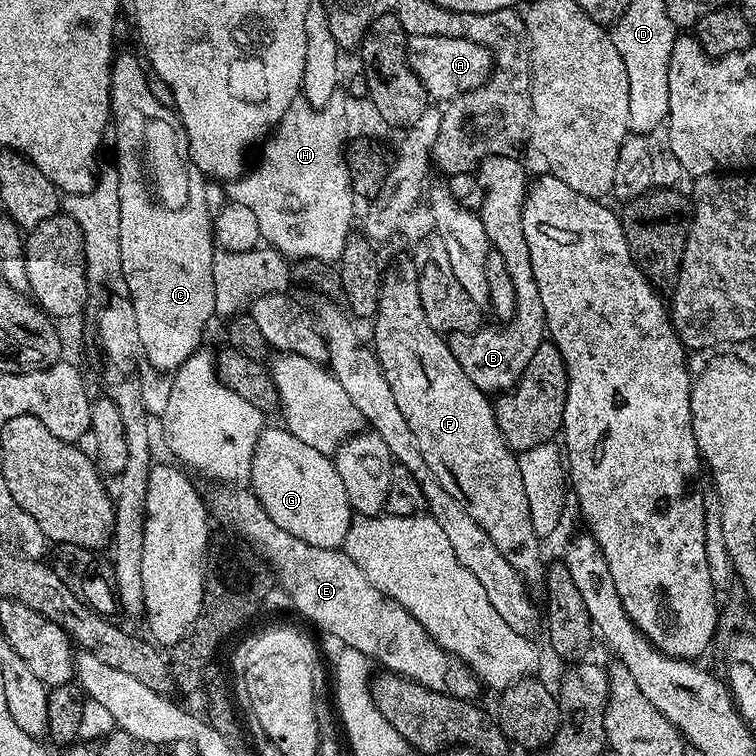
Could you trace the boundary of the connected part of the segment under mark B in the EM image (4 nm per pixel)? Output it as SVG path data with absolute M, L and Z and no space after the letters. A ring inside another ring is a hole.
M485 156L478 164L478 175L480 177L480 185L484 191L482 198L482 206L478 210L478 215L482 226L486 226L486 238L489 245L498 254L502 254L502 262L506 262L510 278L514 282L514 290L516 291L516 313L512 315L511 320L507 321L503 326L496 326L500 328L488 328L488 326L481 327L477 333L454 332L447 337L448 345L451 348L451 353L454 358L458 358L458 366L462 366L462 370L466 370L466 378L470 378L470 382L474 382L474 386L478 386L478 390L489 394L500 394L505 390L511 390L516 387L516 383L520 381L520 376L526 370L526 366L530 362L530 358L534 358L534 354L538 350L538 346L545 343L546 340L546 325L544 323L544 311L542 310L542 297L538 295L538 282L534 282L534 270L530 266L530 250L526 250L526 234L522 234L522 210L524 209L524 195L528 193L530 187L530 176L524 173L524 168L519 164L519 159L516 156Z

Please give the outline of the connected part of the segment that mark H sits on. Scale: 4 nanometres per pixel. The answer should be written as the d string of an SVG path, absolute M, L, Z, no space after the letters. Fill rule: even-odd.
M293 102L271 135L263 141L264 153L260 156L260 165L253 172L252 169L245 171L240 179L227 185L229 201L245 204L254 210L261 241L293 261L314 258L335 265L348 237L354 232L352 215L356 212L357 201L354 199L350 170L344 157L346 137L349 135L348 120L330 111L317 110L305 102Z

